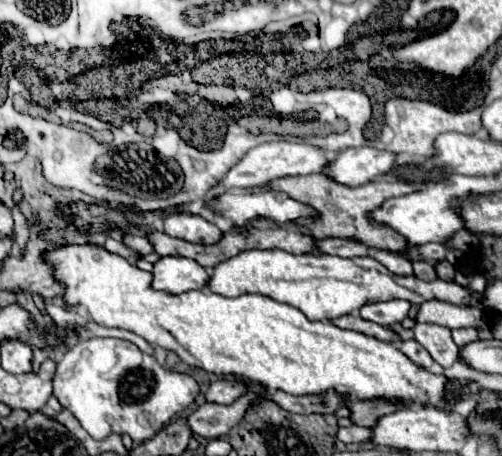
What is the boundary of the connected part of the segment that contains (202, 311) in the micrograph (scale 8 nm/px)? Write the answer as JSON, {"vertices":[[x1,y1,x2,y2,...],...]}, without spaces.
{"vertices":[[56,244,42,254,42,260,52,266,52,278,64,286,62,300,66,306,86,306,94,322,108,328,130,330,150,344,162,346,174,352,184,364,202,368,212,374,244,376,250,382,260,382,268,390,284,390,294,396,322,394,334,388,340,394,348,394,360,400,368,398,392,398,404,404,430,404,442,410,450,410,446,402,446,376,432,374,414,362,410,362,396,346,366,336,354,330,342,330,330,320,312,322,298,308,280,304,260,294,244,294,238,298,226,298,210,290,192,290,182,294,156,292,152,288,152,272,144,272,130,264,126,258,108,252,96,244]]}

